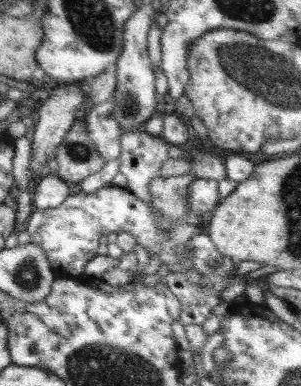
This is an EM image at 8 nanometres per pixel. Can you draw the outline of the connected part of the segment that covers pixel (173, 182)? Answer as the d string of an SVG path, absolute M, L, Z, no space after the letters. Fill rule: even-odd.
M184 174L184 176L170 176L170 178L162 175L150 181L150 200L157 210L169 220L181 220L186 215L188 208L188 185L196 179L194 174Z

